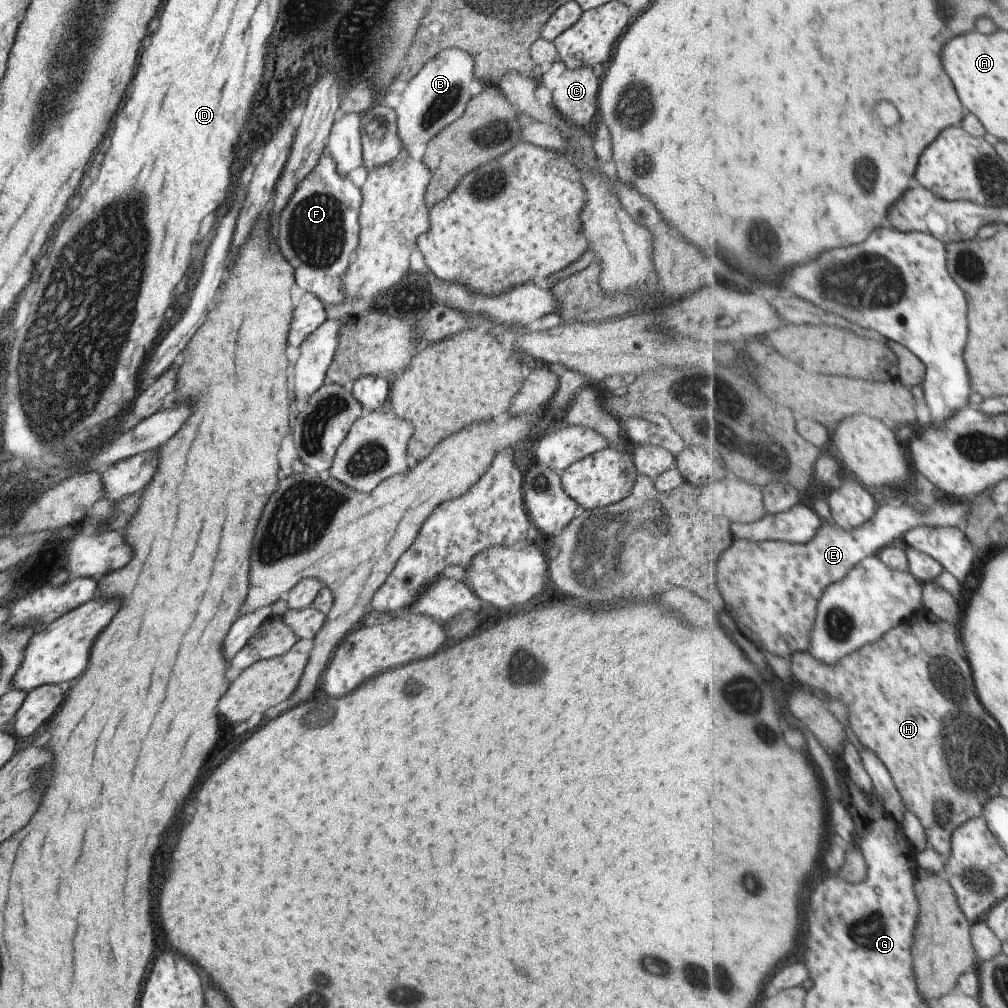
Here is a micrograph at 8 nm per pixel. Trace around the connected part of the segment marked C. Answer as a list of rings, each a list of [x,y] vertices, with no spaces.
[[[555,60],[549,65],[546,72],[541,73],[541,84],[551,91],[552,107],[565,120],[581,127],[597,113],[597,95],[600,78],[593,74],[591,67],[568,69],[561,62]]]

